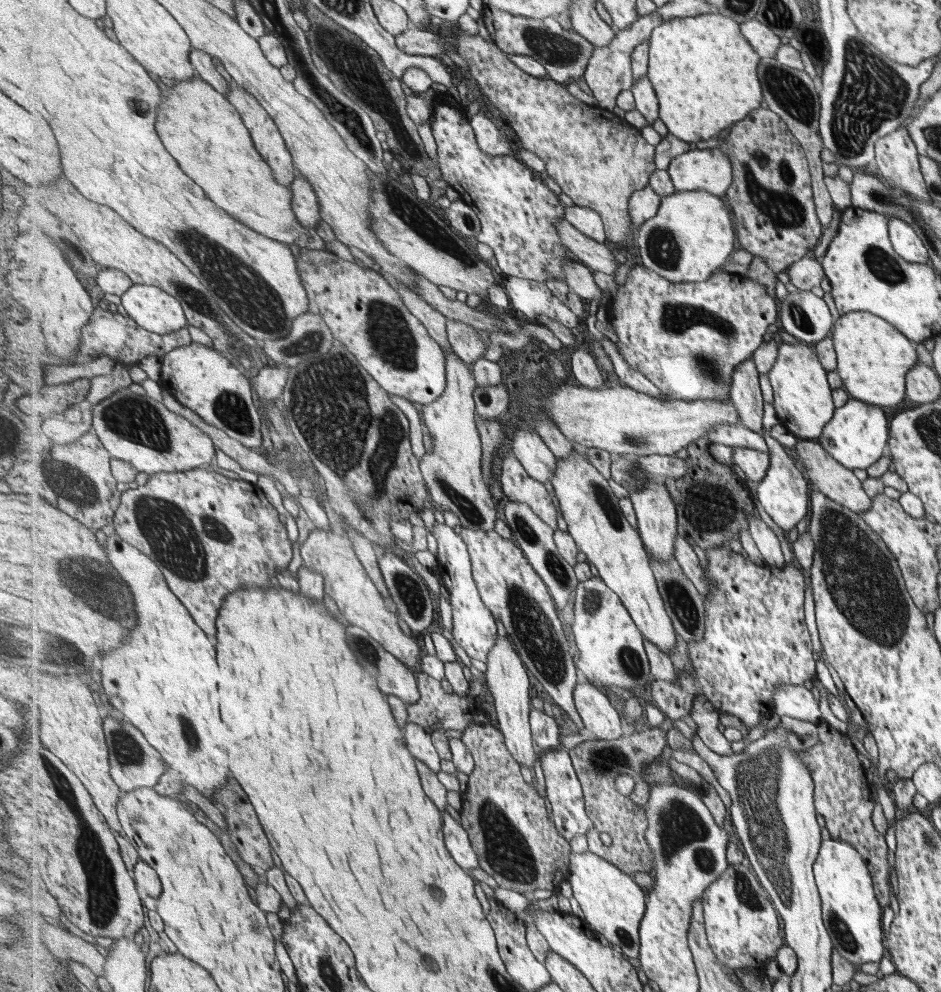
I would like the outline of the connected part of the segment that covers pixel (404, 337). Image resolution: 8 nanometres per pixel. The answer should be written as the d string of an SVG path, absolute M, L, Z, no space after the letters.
M295 248L298 269L309 295L311 313L323 316L334 339L347 345L391 395L421 405L431 404L448 388L448 365L445 353L432 334L410 312L399 290L380 273L339 258L328 250Z

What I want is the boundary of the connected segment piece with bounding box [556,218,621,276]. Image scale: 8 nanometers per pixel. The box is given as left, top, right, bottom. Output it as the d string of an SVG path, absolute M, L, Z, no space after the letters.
M566 218L556 222L563 242L577 260L583 262L593 271L601 271L615 276L620 271L621 264L613 256L613 252L605 244L589 238L578 228L575 228Z

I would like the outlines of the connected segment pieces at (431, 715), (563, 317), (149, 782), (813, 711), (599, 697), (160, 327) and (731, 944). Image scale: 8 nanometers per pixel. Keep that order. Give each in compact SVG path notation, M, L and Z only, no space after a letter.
M422 670L416 672L415 677L417 678L417 688L419 688L421 698L415 704L407 705L407 722L420 724L431 732L437 730L460 730L463 732L470 724L475 722L477 716L483 714L481 706L485 704L485 692L490 692L485 672L481 679L472 677L470 691L466 698L457 693L447 692L440 680L429 676Z
M508 276L504 283L512 308L530 320L547 316L561 322L566 328L579 328L579 317L566 303L557 298L546 283Z
M110 715L104 719L104 731L109 745L111 772L123 792L157 786L167 767L162 754L146 739L144 732L126 718L116 720Z
M780 684L776 688L772 710L779 717L790 716L815 725L819 724L823 718L819 700L815 700L811 689L794 684Z
M583 679L576 686L576 707L585 723L599 740L619 740L625 736L626 727L622 716L608 695L599 687Z
M134 284L121 297L121 304L127 315L149 332L163 335L188 326L181 301L157 286Z
M746 861L729 865L728 871L704 892L701 900L709 944L718 959L733 970L743 968L765 973L765 964L777 957L779 949L784 946L783 936L779 930L780 913L753 868Z

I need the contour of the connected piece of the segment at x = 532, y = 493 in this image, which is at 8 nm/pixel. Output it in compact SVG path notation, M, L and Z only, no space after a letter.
M513 454L501 458L500 482L505 496L513 502L529 504L551 528L557 530L560 510L545 484L535 480Z

